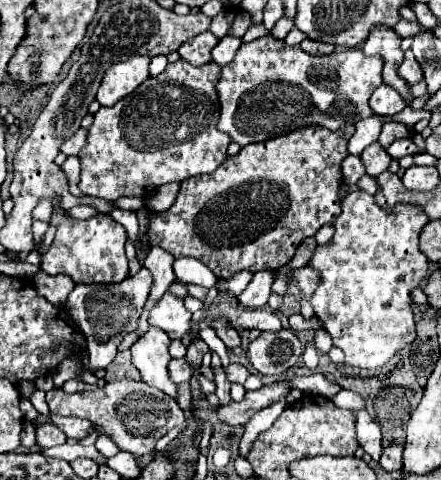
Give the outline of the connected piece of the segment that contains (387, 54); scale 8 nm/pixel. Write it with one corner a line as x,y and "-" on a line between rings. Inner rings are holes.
377,25
369,31
369,39
365,41
363,51
367,55
381,55
385,59
385,67
383,67
385,83
397,89
405,97
407,105
411,105
413,97
409,93
409,85
403,85
403,81
399,81
399,75
397,75
397,69
403,61
403,51
399,45
401,45
401,37
393,29

